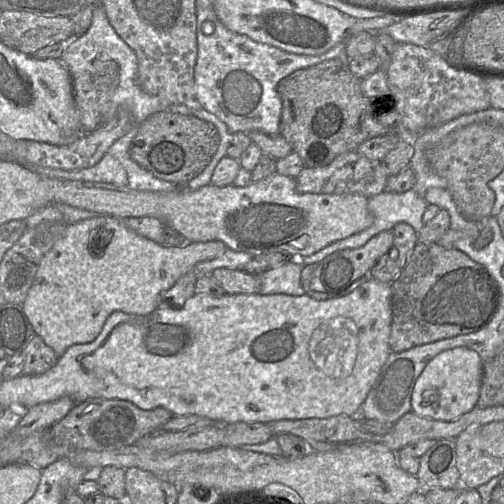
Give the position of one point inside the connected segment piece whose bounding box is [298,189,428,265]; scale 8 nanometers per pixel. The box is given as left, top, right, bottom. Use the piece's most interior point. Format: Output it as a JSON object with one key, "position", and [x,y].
{"position":[388,209]}

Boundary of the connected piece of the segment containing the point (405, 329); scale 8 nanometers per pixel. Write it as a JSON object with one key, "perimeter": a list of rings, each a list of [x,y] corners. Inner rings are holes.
{"perimeter":[[[417,243],[410,253],[405,268],[391,283],[391,288],[392,322],[389,346],[395,353],[485,329],[492,320],[492,314],[498,310],[500,300],[497,282],[484,266],[458,249],[446,249],[437,243]]]}

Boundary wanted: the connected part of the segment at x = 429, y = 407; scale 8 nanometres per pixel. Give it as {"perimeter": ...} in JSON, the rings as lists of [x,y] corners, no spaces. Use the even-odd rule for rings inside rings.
{"perimeter":[[[464,347],[442,352],[427,364],[418,377],[412,393],[412,411],[432,420],[457,419],[476,407],[482,376],[483,361],[477,352]]]}

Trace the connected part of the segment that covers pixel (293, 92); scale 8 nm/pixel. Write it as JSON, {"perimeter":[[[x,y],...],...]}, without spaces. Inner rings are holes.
{"perimeter":[[[335,57],[316,65],[298,69],[281,79],[277,92],[282,101],[280,133],[296,152],[304,167],[322,167],[331,163],[337,156],[356,150],[365,140],[386,135],[391,130],[384,127],[374,114],[374,108],[385,103],[384,100],[370,100],[361,91],[361,79],[349,69],[347,57]]]}

